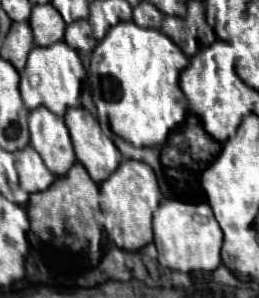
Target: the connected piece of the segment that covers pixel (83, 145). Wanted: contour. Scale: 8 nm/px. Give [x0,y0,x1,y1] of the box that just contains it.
[63,106,121,184]

